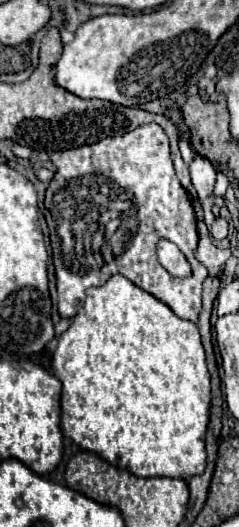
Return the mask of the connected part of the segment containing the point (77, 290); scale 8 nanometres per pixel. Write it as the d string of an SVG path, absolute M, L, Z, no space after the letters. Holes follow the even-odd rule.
M156 124L138 126L132 132L104 138L96 144L52 152L50 160L56 164L56 174L46 188L46 224L52 240L52 260L56 268L56 286L58 286L58 312L62 318L74 318L76 312L84 306L86 290L90 286L102 286L114 274L122 274L132 280L136 286L154 294L158 300L168 304L176 316L198 322L198 314L202 310L202 282L208 276L204 264L196 258L198 248L198 230L196 230L196 214L188 192L182 188L180 180L174 174L174 166L170 160L168 136ZM160 238L172 240L184 256L192 264L192 278L176 278L172 276L156 258L154 246Z

